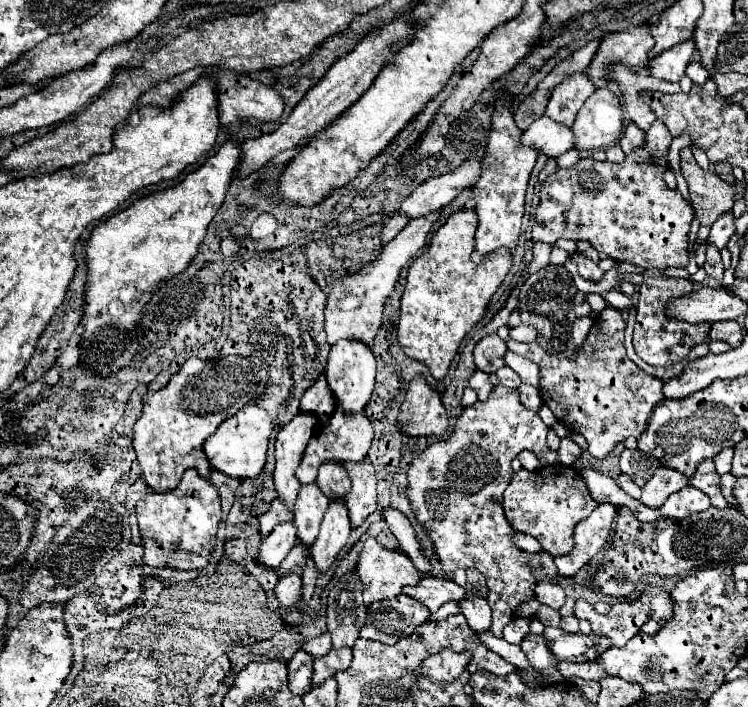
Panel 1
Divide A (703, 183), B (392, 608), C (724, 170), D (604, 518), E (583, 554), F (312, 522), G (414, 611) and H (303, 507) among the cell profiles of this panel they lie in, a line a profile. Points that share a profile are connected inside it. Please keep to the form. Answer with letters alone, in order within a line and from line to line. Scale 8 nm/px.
A
B G
C
D E
F H

